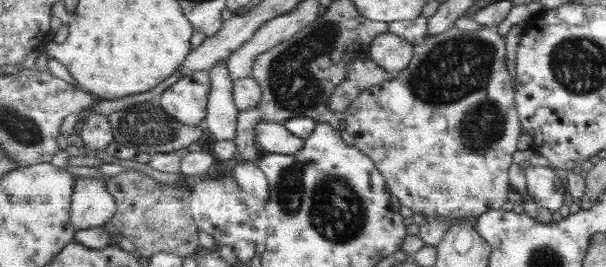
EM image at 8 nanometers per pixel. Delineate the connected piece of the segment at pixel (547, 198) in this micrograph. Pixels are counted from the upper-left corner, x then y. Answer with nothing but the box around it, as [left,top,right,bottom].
[525,166,568,211]

